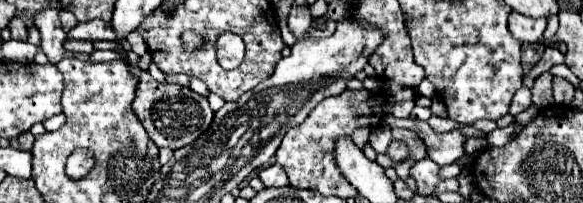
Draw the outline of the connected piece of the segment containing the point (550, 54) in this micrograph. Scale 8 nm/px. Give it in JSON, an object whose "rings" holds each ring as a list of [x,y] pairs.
{"rings":[[[545,47],[545,53],[543,53],[543,57],[539,59],[539,63],[529,71],[529,75],[523,77],[523,85],[531,87],[537,75],[549,71],[549,69],[551,69],[553,65],[557,65],[557,63],[563,63],[563,59],[565,59],[565,57],[563,57],[563,53],[561,53],[557,47]]]}

